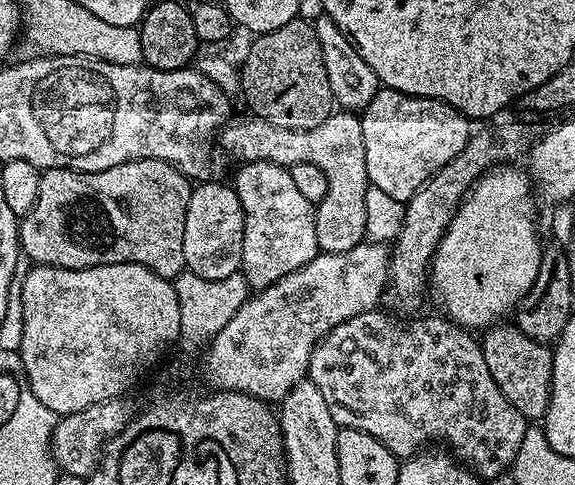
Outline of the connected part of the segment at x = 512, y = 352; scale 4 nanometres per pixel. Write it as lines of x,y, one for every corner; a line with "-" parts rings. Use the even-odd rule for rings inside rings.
513,323
494,324
484,330
480,342
483,359
487,359
487,371
491,371
491,379
499,383
499,391
507,395
507,403
511,403
511,407
515,407
515,411
519,411
519,415
523,415
526,421
540,422
551,399
552,348
531,339

